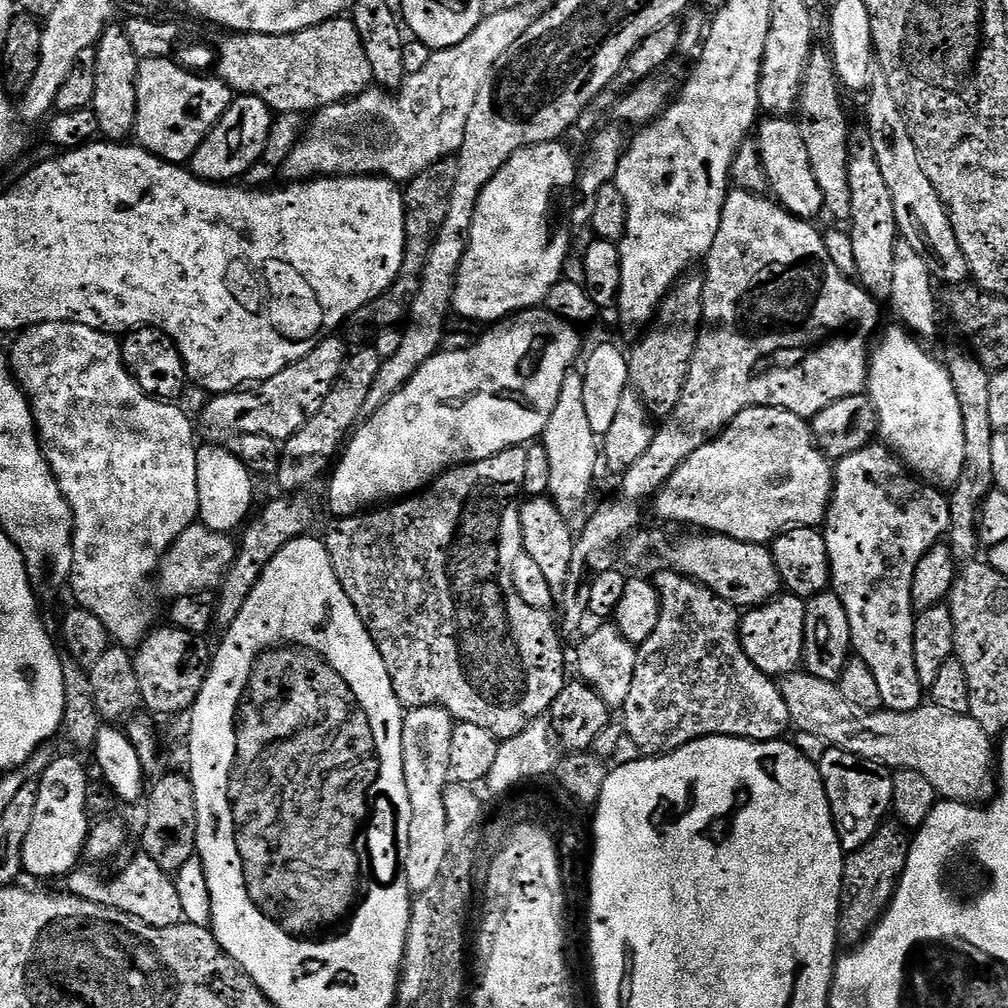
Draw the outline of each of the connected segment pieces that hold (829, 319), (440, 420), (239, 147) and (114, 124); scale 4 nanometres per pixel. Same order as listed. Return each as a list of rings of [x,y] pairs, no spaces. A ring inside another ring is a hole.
[[[743,190],[728,193],[722,206],[722,222],[718,222],[718,234],[714,234],[714,246],[710,246],[702,269],[704,323],[700,325],[700,337],[690,362],[690,374],[686,374],[682,398],[661,423],[664,425],[656,428],[646,454],[622,473],[620,497],[613,504],[602,505],[585,522],[584,529],[581,532],[579,529],[572,546],[568,581],[560,593],[562,616],[558,618],[558,626],[563,635],[576,633],[588,618],[590,586],[594,586],[598,574],[617,563],[617,553],[615,556],[612,551],[615,548],[617,551],[641,527],[640,503],[651,501],[683,460],[723,432],[737,414],[747,408],[785,408],[811,418],[826,410],[830,402],[859,396],[868,387],[870,345],[877,335],[876,297],[858,290],[857,281],[844,276],[842,270],[830,262],[823,235],[816,233],[809,221],[790,215],[771,199],[766,199],[765,195]]]
[[[529,310],[493,328],[496,329],[469,348],[456,348],[453,352],[441,350],[431,356],[394,398],[351,433],[328,484],[328,508],[333,517],[355,516],[385,502],[407,498],[460,464],[490,458],[507,448],[524,446],[543,437],[562,382],[566,382],[566,374],[573,371],[575,364],[572,363],[581,359],[577,325],[568,323],[553,311]]]
[[[237,95],[190,161],[193,176],[209,182],[236,182],[262,159],[268,149],[274,113],[262,98]]]
[[[109,26],[100,35],[95,46],[96,65],[94,74],[94,98],[92,99],[92,113],[98,118],[100,136],[108,142],[124,142],[136,131],[136,115],[138,114],[138,90],[136,89],[136,75],[140,69],[140,60],[130,47],[130,40],[126,38],[123,27]]]

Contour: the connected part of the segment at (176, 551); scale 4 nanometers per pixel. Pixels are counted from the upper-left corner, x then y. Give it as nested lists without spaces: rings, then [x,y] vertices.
[[[191,524],[164,553],[158,569],[160,592],[167,598],[185,596],[195,592],[206,592],[215,589],[228,567],[236,561],[237,541],[227,532],[215,532],[205,524]]]

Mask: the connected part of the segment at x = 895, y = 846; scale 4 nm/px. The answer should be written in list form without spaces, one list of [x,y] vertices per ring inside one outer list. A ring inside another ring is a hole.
[[[885,822],[880,825],[874,838],[866,842],[864,848],[847,853],[842,874],[840,913],[836,931],[841,945],[861,944],[884,916],[884,911],[892,904],[896,887],[900,885],[900,875],[904,873],[908,861],[909,847],[910,836],[904,825],[899,822]]]

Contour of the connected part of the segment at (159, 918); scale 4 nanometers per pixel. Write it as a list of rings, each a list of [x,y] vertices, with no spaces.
[[[137,854],[113,880],[103,880],[98,873],[91,872],[96,870],[84,867],[88,866],[77,867],[66,877],[67,891],[71,895],[124,912],[143,924],[149,924],[151,928],[174,926],[184,920],[175,879],[164,872],[162,866],[154,862],[154,858]]]

